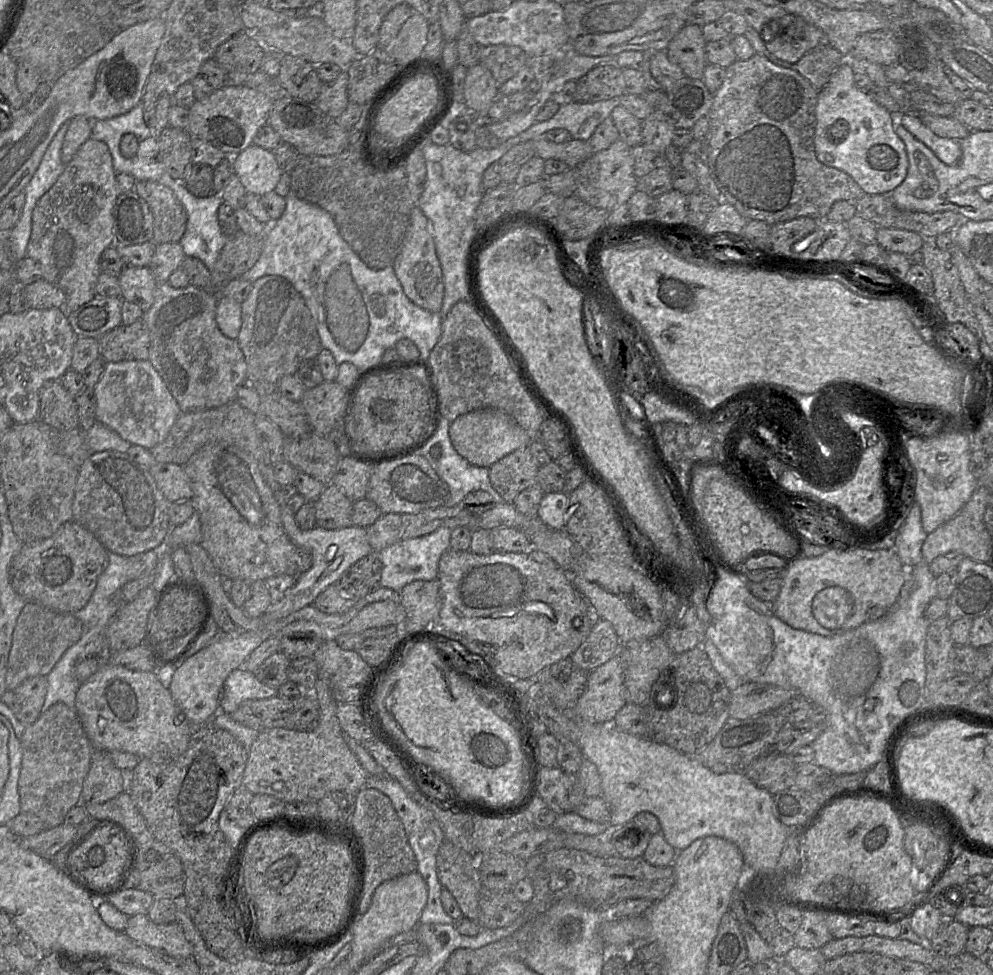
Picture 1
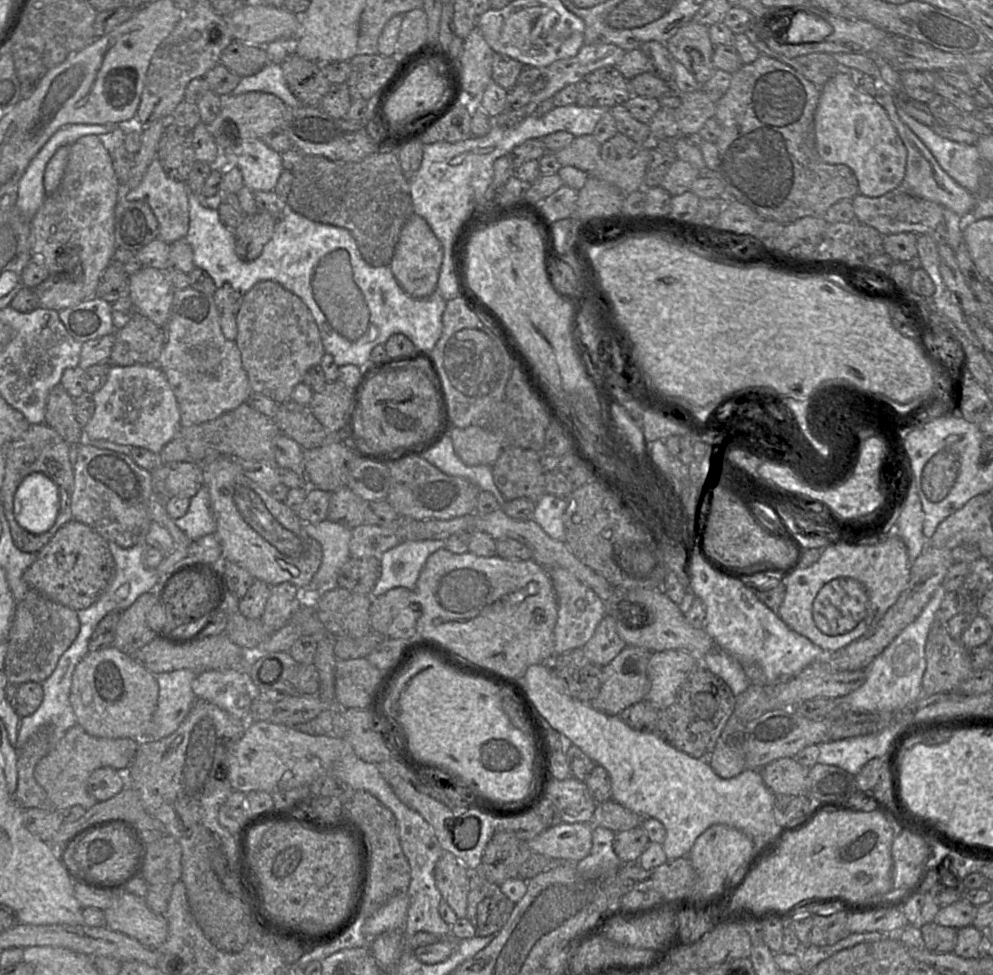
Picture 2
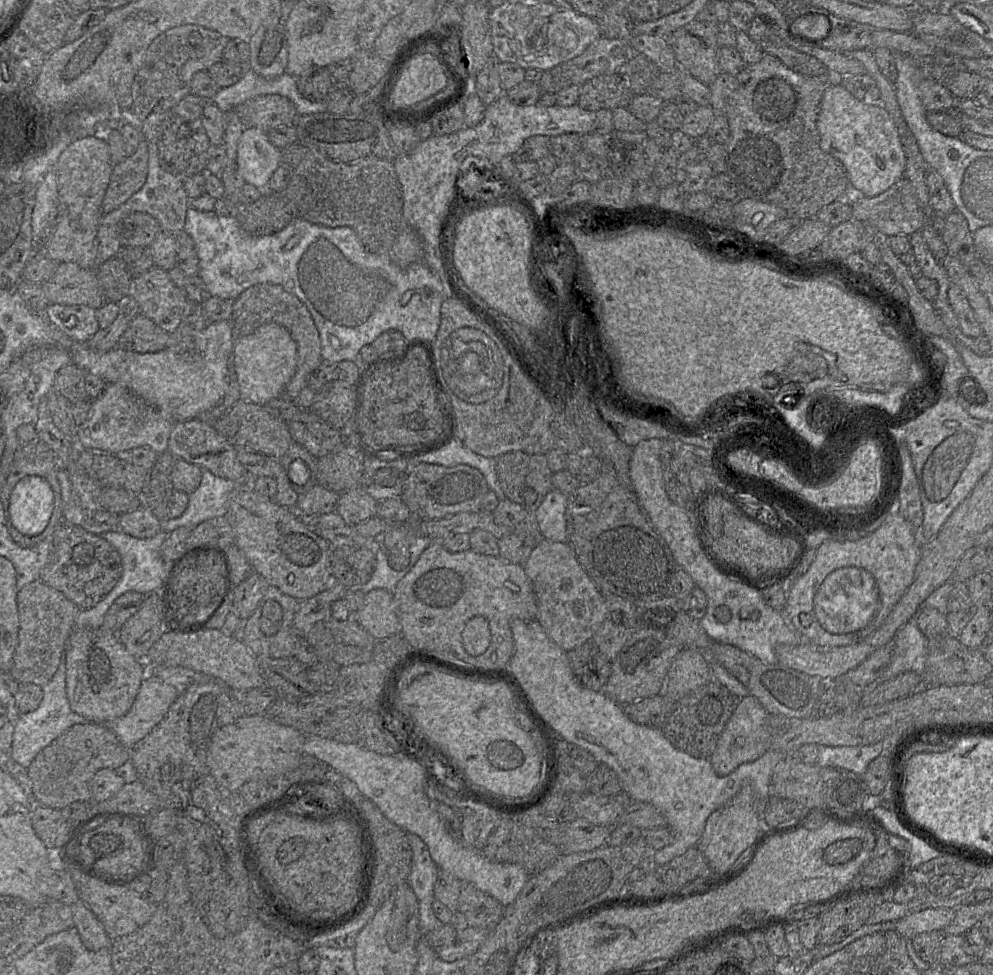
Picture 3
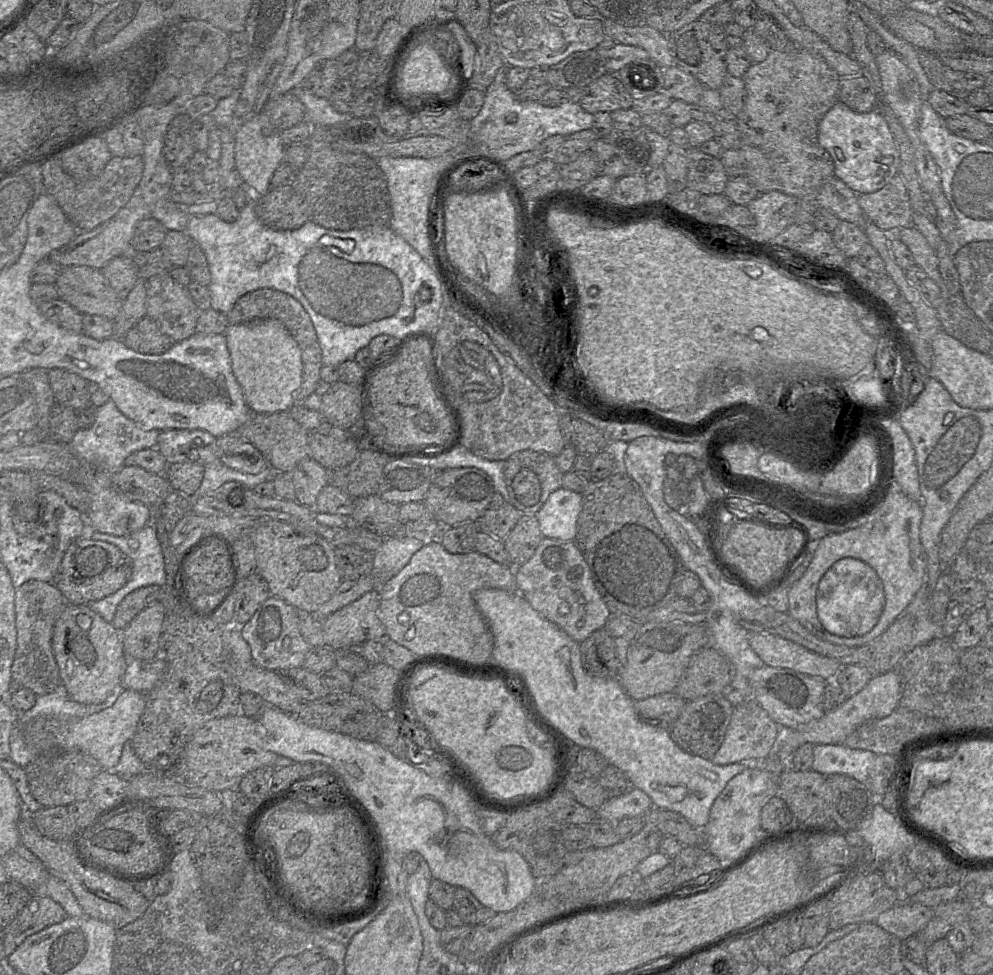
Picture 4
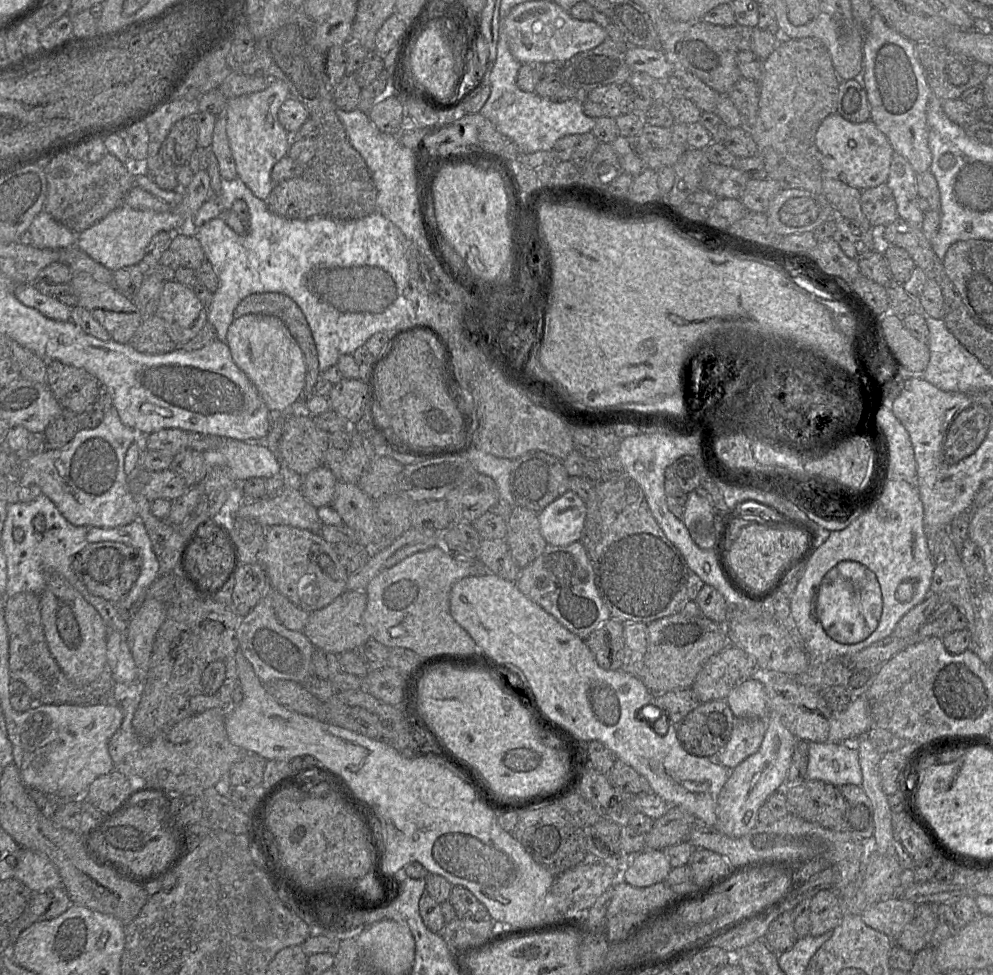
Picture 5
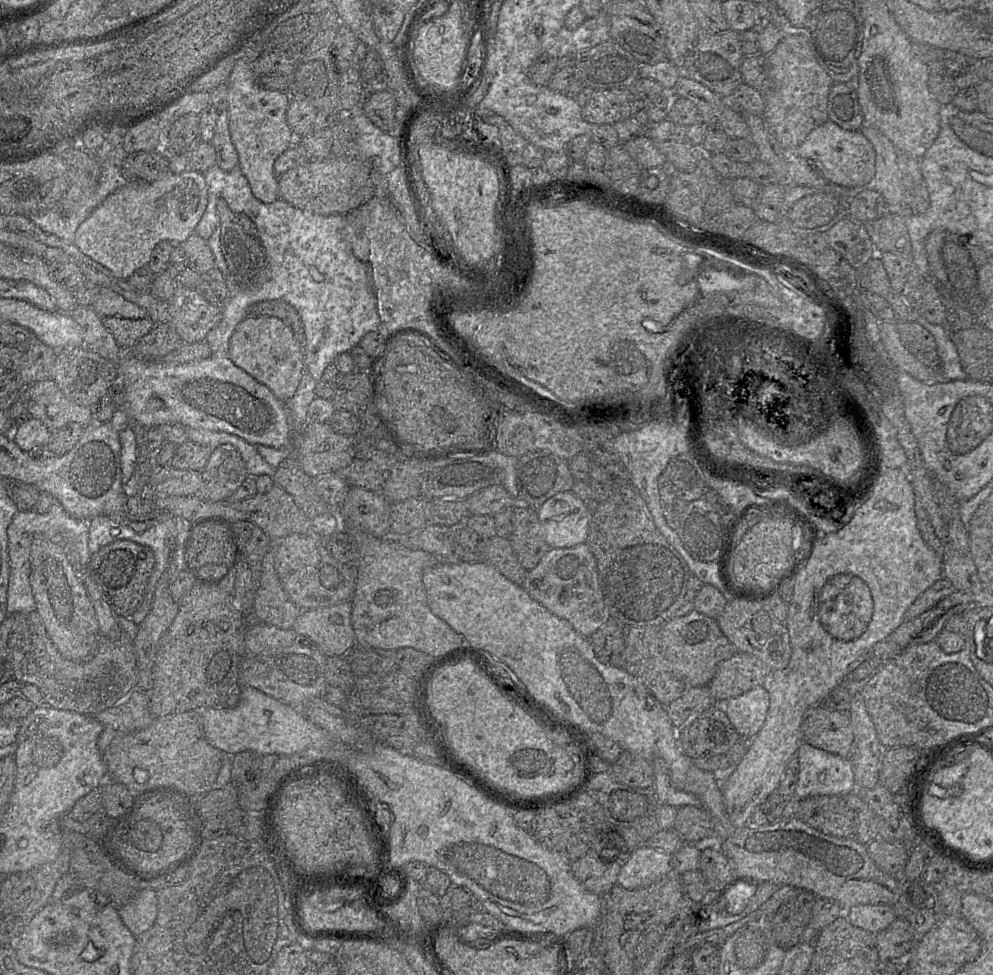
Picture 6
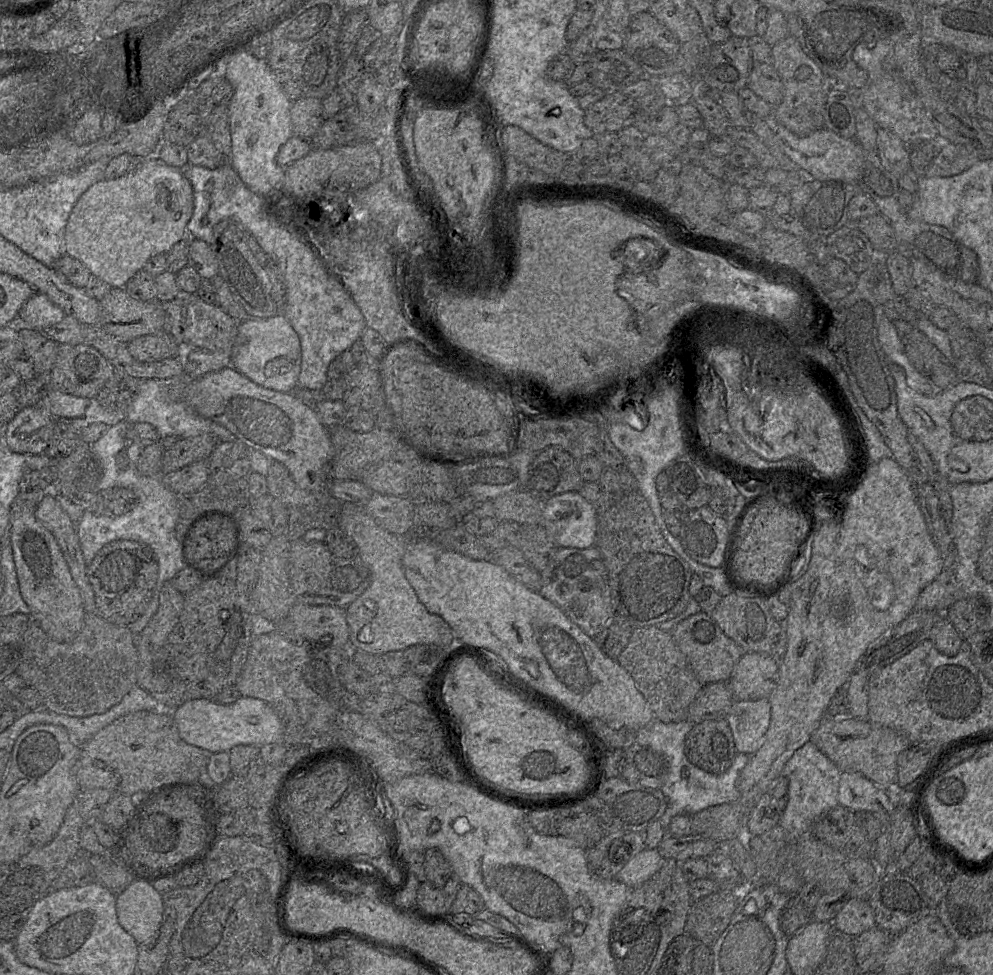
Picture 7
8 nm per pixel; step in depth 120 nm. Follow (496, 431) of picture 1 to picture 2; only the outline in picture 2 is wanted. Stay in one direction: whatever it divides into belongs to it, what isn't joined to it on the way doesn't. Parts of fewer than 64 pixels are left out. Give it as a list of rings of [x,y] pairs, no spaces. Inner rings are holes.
[[[450,426],[449,433],[457,456],[468,466],[493,466],[503,451],[498,435],[478,426]]]

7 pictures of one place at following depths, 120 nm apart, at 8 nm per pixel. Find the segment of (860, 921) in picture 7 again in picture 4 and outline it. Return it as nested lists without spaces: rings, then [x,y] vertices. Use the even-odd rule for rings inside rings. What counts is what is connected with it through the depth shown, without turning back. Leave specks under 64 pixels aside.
[[[895,904],[881,913],[875,923],[902,941],[918,934],[933,914],[933,908],[922,904]]]

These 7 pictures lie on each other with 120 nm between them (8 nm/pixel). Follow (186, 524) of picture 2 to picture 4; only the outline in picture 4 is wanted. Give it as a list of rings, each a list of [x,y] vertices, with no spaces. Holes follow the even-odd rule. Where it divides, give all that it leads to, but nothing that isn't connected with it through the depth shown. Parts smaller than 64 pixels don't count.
[[[215,461],[204,465],[203,479],[197,491],[189,497],[190,506],[194,505],[201,497],[211,493],[226,482],[238,482],[248,488],[271,479],[274,475],[270,467],[257,474],[246,474],[224,465],[221,461]]]

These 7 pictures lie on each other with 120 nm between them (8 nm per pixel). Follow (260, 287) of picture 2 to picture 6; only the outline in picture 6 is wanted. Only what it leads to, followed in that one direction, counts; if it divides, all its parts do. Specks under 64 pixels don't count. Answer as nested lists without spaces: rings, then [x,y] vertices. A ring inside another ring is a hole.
[[[282,300],[261,301],[250,306],[250,315],[274,316],[288,324],[299,346],[303,349],[305,358],[306,339],[303,322],[293,306]]]

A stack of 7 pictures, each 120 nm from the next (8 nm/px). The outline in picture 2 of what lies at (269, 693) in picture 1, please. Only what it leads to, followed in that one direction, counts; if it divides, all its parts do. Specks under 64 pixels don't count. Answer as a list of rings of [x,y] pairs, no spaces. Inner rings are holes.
[[[208,670],[198,673],[192,682],[192,690],[197,698],[242,719],[248,719],[248,709],[261,692],[249,673],[235,670]]]

